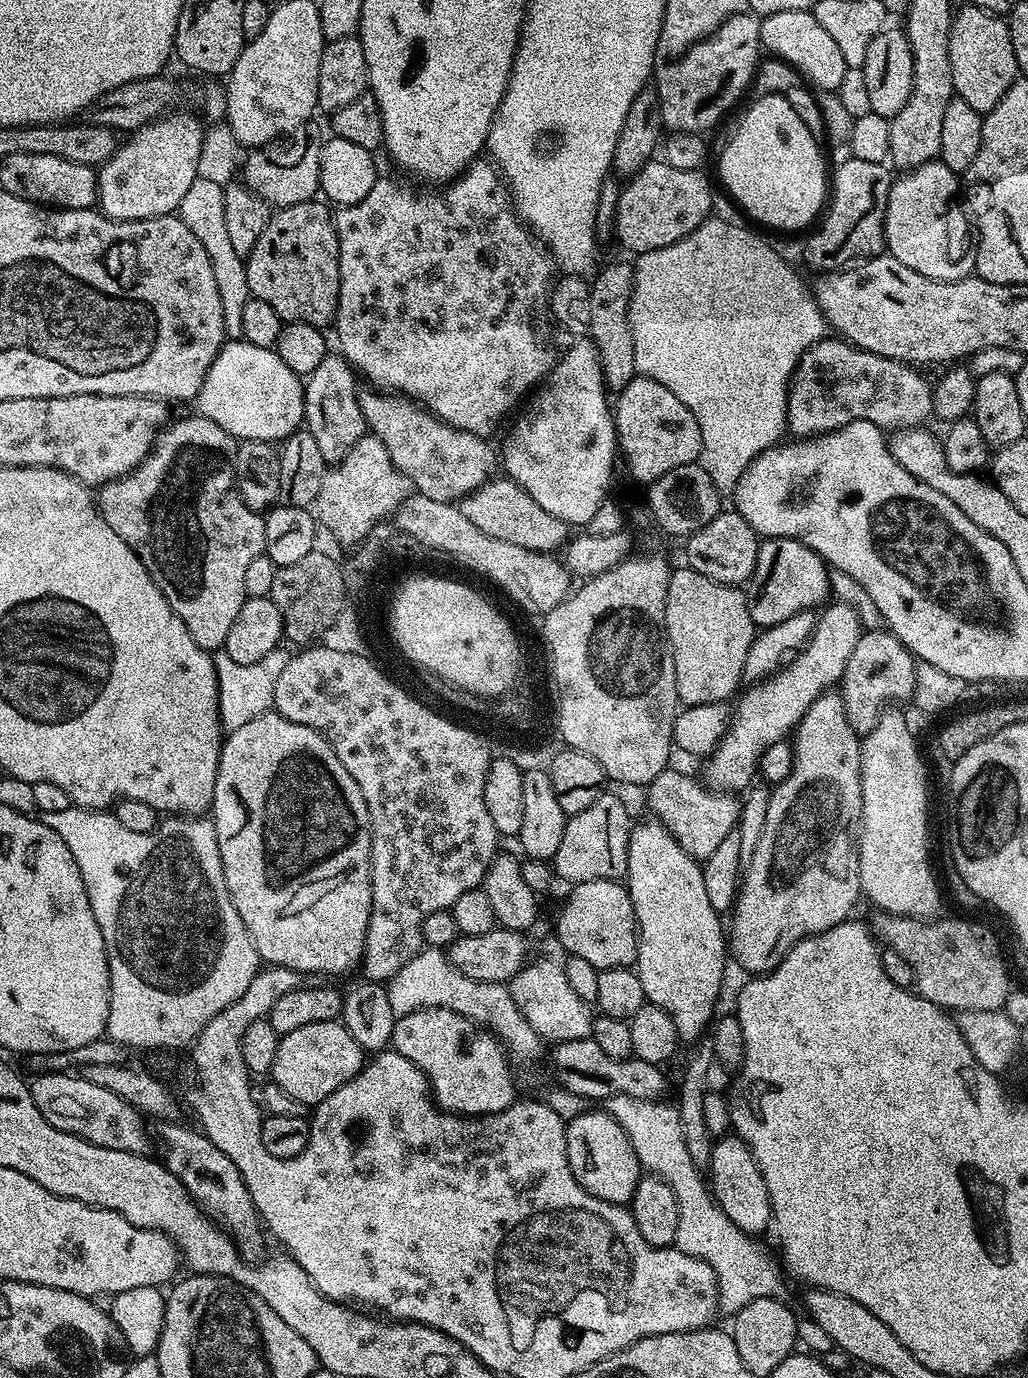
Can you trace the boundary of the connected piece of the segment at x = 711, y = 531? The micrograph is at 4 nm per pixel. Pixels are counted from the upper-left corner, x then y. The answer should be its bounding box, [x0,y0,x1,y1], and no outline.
[683,510,761,586]

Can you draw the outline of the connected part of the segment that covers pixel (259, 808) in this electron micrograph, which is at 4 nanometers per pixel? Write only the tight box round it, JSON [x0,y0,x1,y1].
[210,710,372,978]

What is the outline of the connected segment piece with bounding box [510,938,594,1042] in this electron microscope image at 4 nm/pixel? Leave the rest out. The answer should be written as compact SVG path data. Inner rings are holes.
M549 938L544 944L545 956L529 959L526 967L510 981L512 997L518 1002L518 1010L526 1014L526 1022L536 1031L541 1041L563 1042L586 1040L592 1035L593 1009L566 982L565 950L560 941Z

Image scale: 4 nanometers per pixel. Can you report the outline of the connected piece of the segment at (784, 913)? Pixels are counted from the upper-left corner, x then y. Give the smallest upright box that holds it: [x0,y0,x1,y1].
[730,690,862,974]

